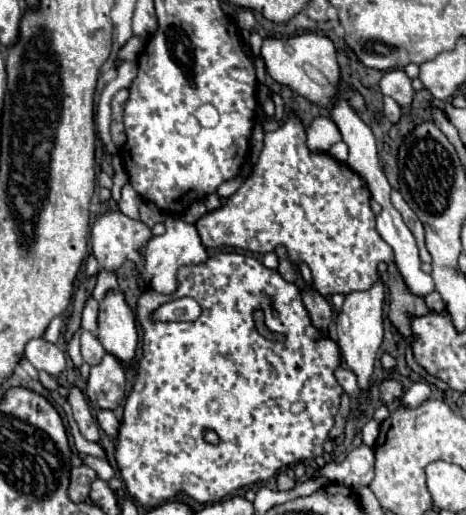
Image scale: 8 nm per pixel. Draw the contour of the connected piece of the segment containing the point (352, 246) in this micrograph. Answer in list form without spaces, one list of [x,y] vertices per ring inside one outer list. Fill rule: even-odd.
[[[291,113],[287,117],[287,121],[277,129],[277,131],[271,131],[271,133],[265,133],[265,147],[259,155],[259,161],[251,173],[251,177],[239,187],[239,191],[235,195],[231,195],[231,199],[227,199],[227,203],[223,207],[219,207],[217,211],[213,213],[207,213],[203,215],[197,223],[195,223],[195,229],[199,231],[199,237],[201,237],[201,243],[207,247],[207,249],[221,249],[221,247],[237,247],[237,249],[247,249],[251,253],[269,253],[273,251],[279,243],[285,245],[287,253],[289,253],[289,259],[295,263],[295,265],[301,265],[305,263],[311,273],[313,273],[313,283],[315,283],[315,289],[319,295],[323,297],[331,297],[331,295],[349,295],[353,291],[365,291],[365,289],[371,289],[377,279],[379,279],[379,273],[377,273],[377,265],[381,261],[393,261],[393,249],[381,239],[381,235],[377,233],[375,229],[375,213],[371,211],[371,193],[369,193],[369,187],[367,183],[351,169],[347,167],[345,163],[339,163],[337,159],[333,159],[329,153],[321,153],[321,151],[311,151],[307,147],[307,133],[305,133],[305,127],[301,123],[301,119]]]

